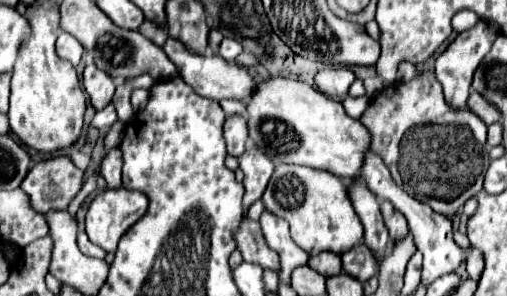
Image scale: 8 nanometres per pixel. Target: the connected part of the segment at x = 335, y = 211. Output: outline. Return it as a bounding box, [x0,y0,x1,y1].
[261,165,363,255]

